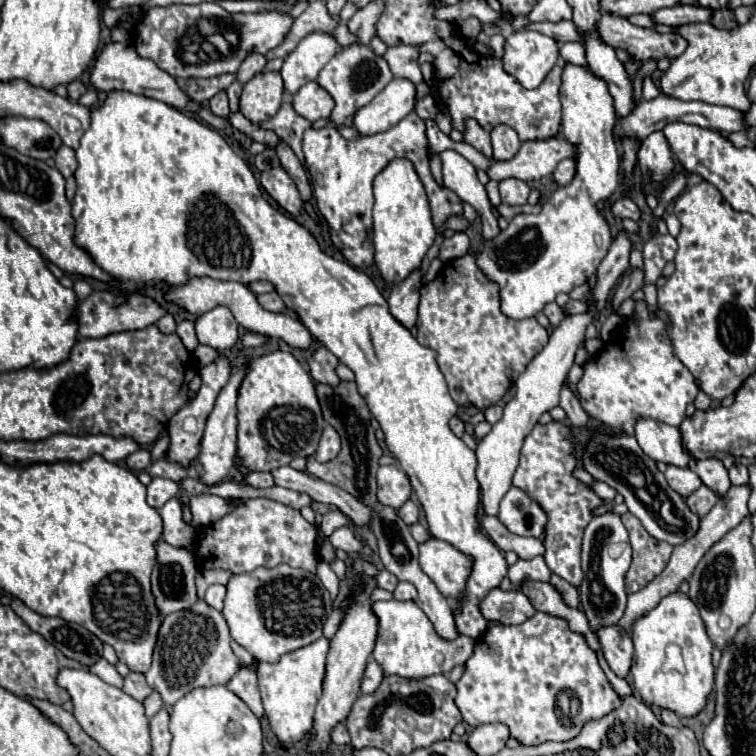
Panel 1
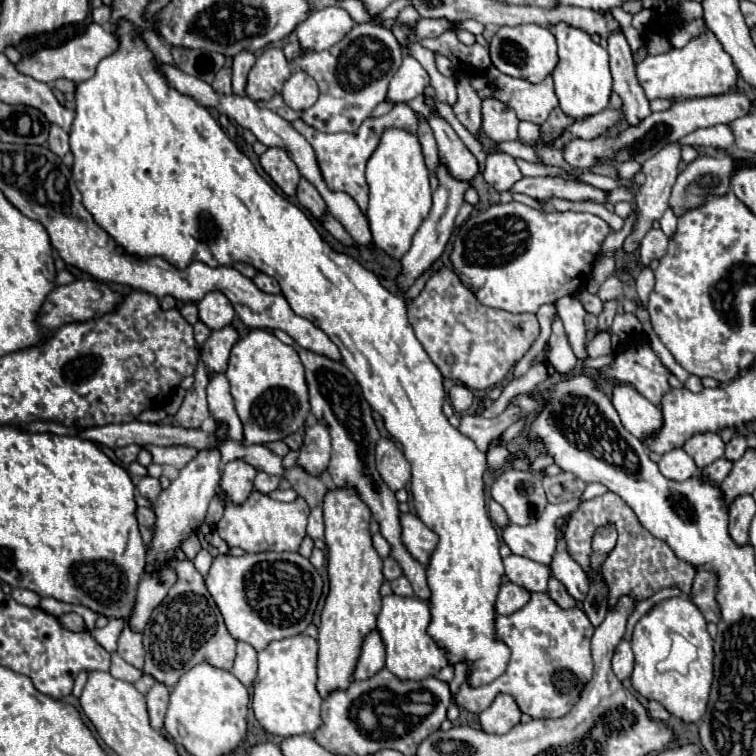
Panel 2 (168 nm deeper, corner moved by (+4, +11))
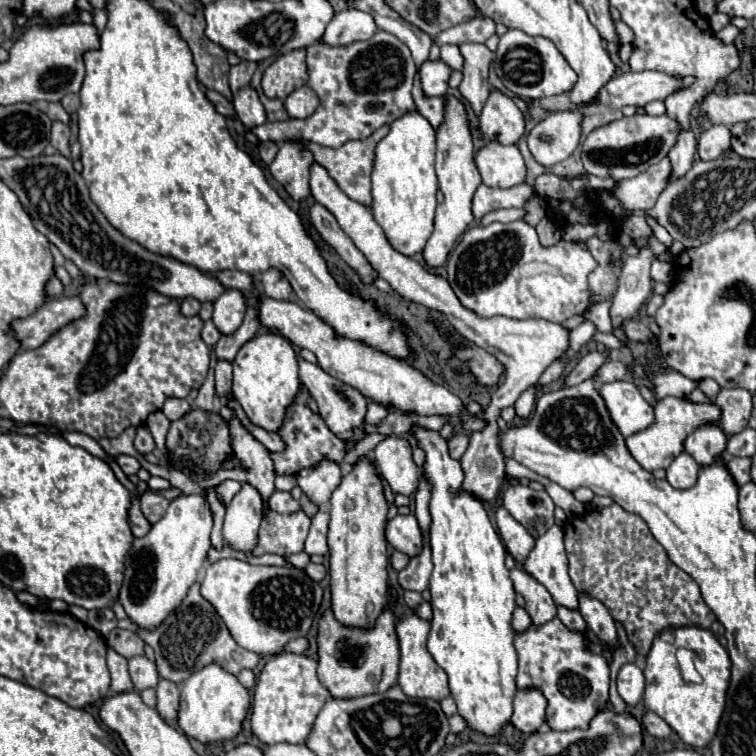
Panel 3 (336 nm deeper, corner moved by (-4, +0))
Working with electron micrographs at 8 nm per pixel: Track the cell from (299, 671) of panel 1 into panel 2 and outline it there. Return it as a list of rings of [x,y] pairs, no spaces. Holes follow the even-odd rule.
[[[294,635],[272,641],[258,653],[258,677],[254,681],[252,709],[264,729],[280,737],[312,735],[322,725],[322,697],[316,691],[318,641],[308,635]]]

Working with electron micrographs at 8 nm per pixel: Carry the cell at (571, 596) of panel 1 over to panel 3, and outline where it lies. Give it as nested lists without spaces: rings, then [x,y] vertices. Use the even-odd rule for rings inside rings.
[[[558,608],[558,618],[562,620],[562,624],[568,628],[568,630],[574,630],[574,632],[586,632],[586,622],[584,618],[580,616],[578,610],[568,610],[568,608]]]

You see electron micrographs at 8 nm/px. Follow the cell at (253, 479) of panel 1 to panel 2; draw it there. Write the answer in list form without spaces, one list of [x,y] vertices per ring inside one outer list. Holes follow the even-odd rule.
[[[258,471],[258,473],[256,473],[256,479],[254,479],[254,487],[256,487],[258,491],[262,491],[262,493],[274,491],[274,489],[278,487],[278,483],[280,483],[280,477],[268,475],[268,473],[264,473],[264,471]]]

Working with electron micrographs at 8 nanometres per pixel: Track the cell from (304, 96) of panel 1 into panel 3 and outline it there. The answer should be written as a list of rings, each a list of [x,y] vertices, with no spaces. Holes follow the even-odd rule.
[[[308,86],[298,88],[284,100],[284,108],[290,118],[308,118],[318,108],[318,104],[320,104],[320,100],[318,100],[316,92],[312,92],[312,88],[308,88]]]

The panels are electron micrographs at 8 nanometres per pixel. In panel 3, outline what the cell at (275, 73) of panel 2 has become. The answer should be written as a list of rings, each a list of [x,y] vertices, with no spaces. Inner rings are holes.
[[[300,48],[280,56],[266,68],[262,78],[262,90],[268,98],[284,100],[290,92],[294,92],[306,82],[308,82],[306,56],[304,48]]]

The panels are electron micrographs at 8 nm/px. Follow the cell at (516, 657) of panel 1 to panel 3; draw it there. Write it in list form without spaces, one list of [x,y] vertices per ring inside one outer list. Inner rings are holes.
[[[558,618],[546,622],[544,626],[530,626],[526,632],[516,634],[514,646],[520,660],[518,670],[518,690],[524,688],[540,688],[548,700],[548,724],[552,730],[574,730],[574,728],[588,728],[592,716],[600,712],[608,704],[608,688],[610,688],[610,664],[602,654],[592,654],[586,648],[586,636],[580,632],[572,632],[560,624]]]

